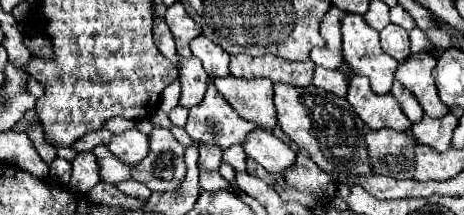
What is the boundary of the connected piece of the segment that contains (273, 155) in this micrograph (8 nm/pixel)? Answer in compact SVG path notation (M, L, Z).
M258 128L256 132L252 132L242 146L246 156L254 158L270 174L294 168L296 164L296 152L266 128Z

